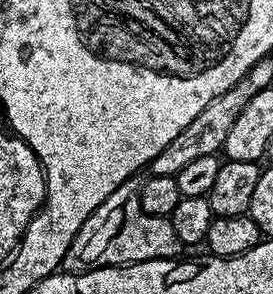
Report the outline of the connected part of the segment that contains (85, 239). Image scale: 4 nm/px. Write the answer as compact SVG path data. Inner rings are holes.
M135 180L122 183L74 235L70 251L62 259L60 269L66 273L85 273L91 269L107 269L109 265L133 265L150 259L176 259L182 246L174 232L171 217L147 217L140 206L140 185Z

